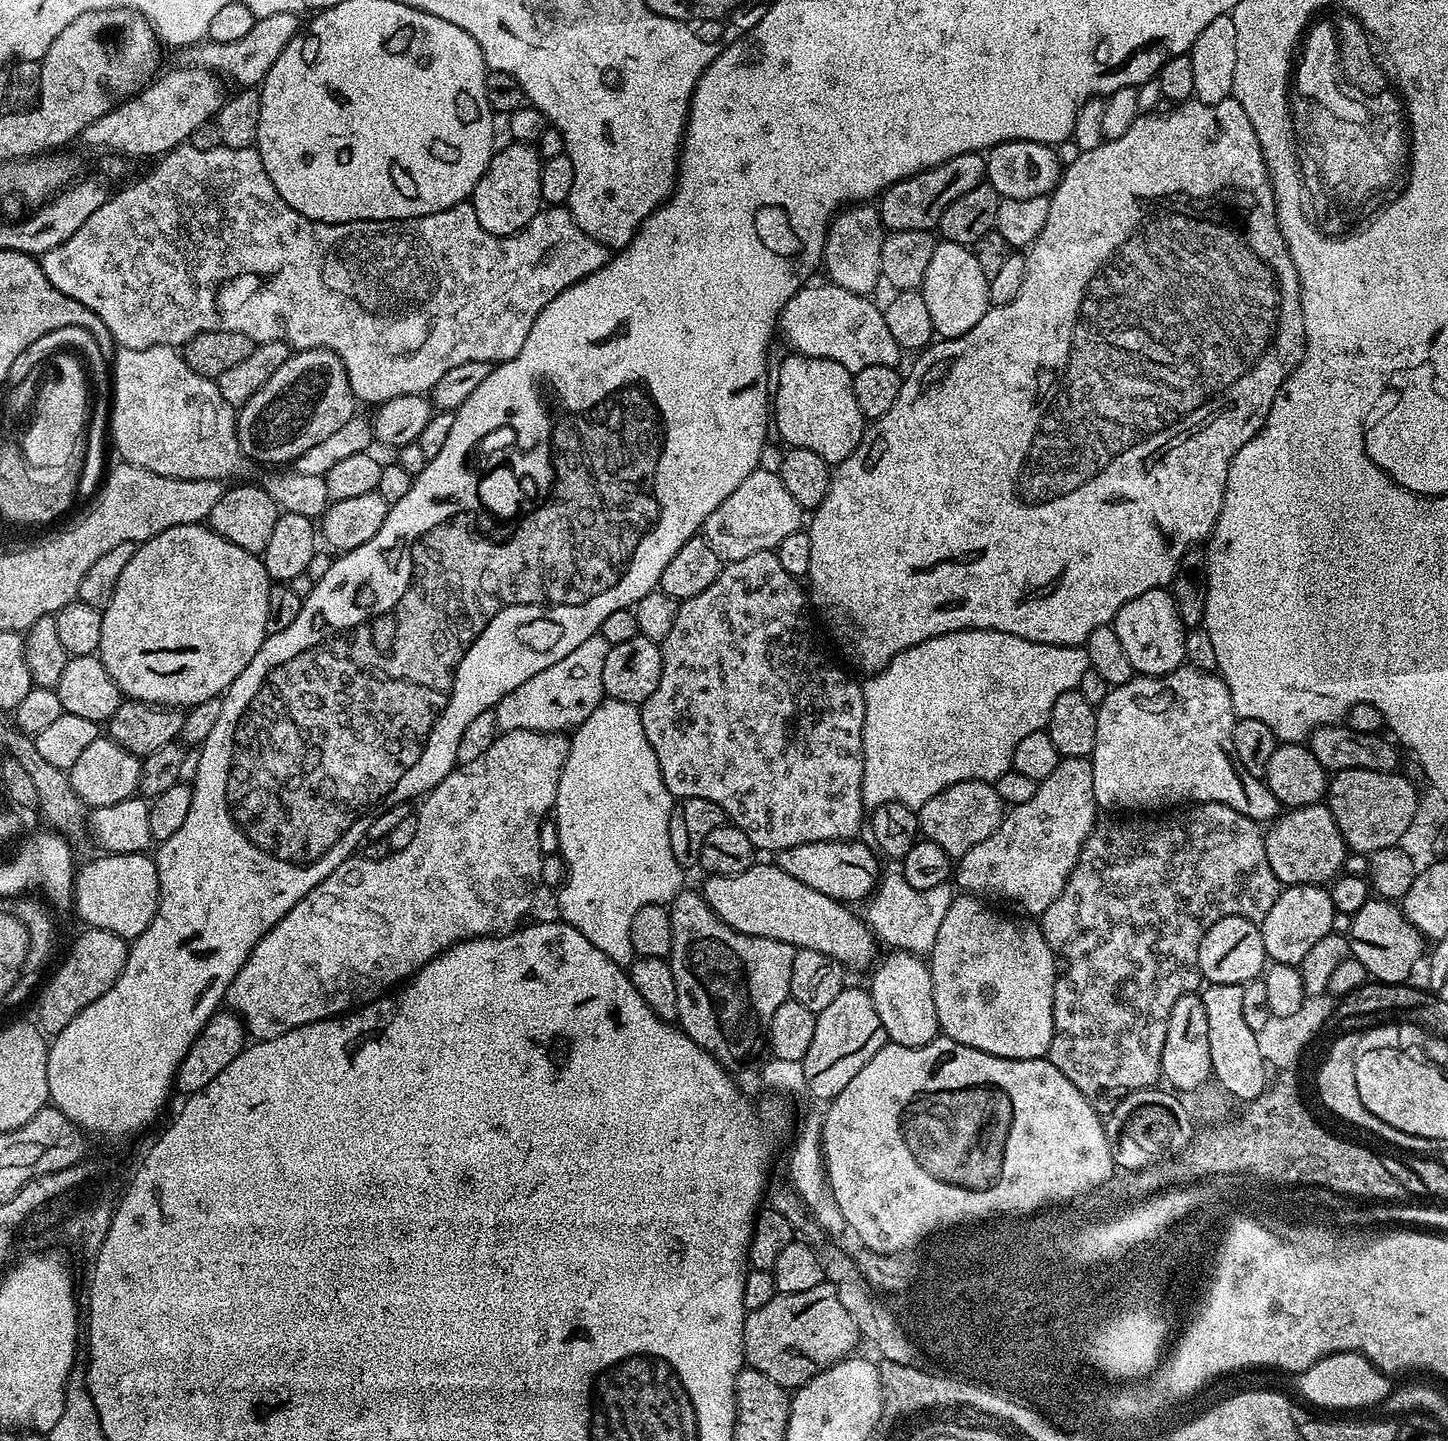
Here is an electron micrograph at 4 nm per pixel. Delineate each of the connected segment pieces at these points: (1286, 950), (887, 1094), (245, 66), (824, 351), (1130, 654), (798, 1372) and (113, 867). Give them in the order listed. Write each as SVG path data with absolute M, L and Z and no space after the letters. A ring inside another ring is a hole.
M1318 884L1287 885L1274 902L1274 906L1270 906L1270 914L1266 914L1266 918L1260 924L1265 957L1278 964L1299 966L1302 958L1306 958L1307 952L1327 932L1333 931L1332 919L1337 919L1337 916L1327 887Z
M941 1035L939 1038L930 1041L926 1046L918 1046L917 1048L886 1042L882 1046L882 1050L878 1050L878 1054L874 1054L874 1058L870 1058L870 1062L866 1062L866 1066L862 1066L862 1070L858 1070L858 1074L854 1074L854 1078L850 1078L849 1084L846 1085L846 1090L839 1092L838 1095L830 1101L827 1108L828 1113L822 1116L822 1155L826 1165L828 1188L834 1194L834 1202L838 1202L838 1210L842 1210L842 1218L844 1219L845 1225L847 1225L849 1229L853 1228L853 1230L856 1231L857 1238L872 1252L904 1252L907 1248L918 1247L935 1228L950 1228L946 1230L956 1230L961 1227L959 1224L968 1224L971 1220L988 1220L991 1216L996 1216L994 1218L1017 1218L1016 1216L1028 1218L1051 1205L1062 1205L1065 1201L1070 1201L1076 1196L1086 1194L1087 1191L1094 1190L1100 1183L1111 1180L1114 1176L1114 1165L1112 1162L1110 1142L1108 1141L1108 1130L1101 1113L1097 1112L1096 1106L1091 1104L1091 1102L1080 1093L1078 1086L1074 1086L1074 1082L1070 1082L1070 1078L1066 1078L1066 1074L1062 1074L1062 1070L1058 1070L1058 1066L1054 1066L1046 1058L1038 1060L1011 1060L1010 1058L1002 1058L1001 1056L986 1054L982 1050L966 1046L962 1042L954 1042L945 1035Z
M294 12L286 14L270 14L257 19L254 30L246 34L238 42L222 42L214 44L204 42L199 45L201 69L207 70L225 81L233 80L236 86L260 86L263 85L264 75L274 66L278 54L286 50L286 46L297 36L302 28L301 17ZM225 76L225 77L224 77Z
M831 282L823 283L813 283L795 292L780 312L778 328L781 333L784 331L792 347L789 349L802 356L833 360L853 374L866 370L866 366L899 365L902 350L886 326L881 305L871 304L868 296L842 290Z
M1151 588L1138 598L1130 598L1114 621L1118 641L1122 644L1130 666L1141 676L1164 676L1185 663L1184 623L1176 609L1176 603L1168 588Z
M825 1282L810 1290L802 1290L789 1296L778 1294L762 1310L748 1312L744 1321L744 1355L747 1363L762 1374L766 1374L778 1386L795 1390L801 1388L810 1378L814 1378L834 1366L839 1360L847 1360L857 1351L856 1343L862 1340L857 1317L848 1313L846 1305L840 1301L836 1288Z
M144 852L118 853L116 855L100 854L97 860L89 864L82 863L75 869L73 882L74 912L81 916L87 927L98 930L110 930L110 934L118 934L126 941L133 941L148 929L160 901L158 886L158 870L155 859Z

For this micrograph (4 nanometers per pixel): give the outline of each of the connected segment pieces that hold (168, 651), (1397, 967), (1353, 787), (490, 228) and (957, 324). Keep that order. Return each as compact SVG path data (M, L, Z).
M203 523L179 524L170 530L162 530L162 534L145 540L137 547L130 562L126 562L122 574L118 574L118 586L114 586L114 594L102 610L104 617L98 655L100 661L106 666L106 674L114 678L114 682L127 699L141 700L143 704L187 710L193 708L195 704L223 697L234 682L234 678L238 678L238 674L242 674L242 670L250 666L250 658L258 654L264 637L269 635L266 630L266 598L269 587L268 571L263 559L257 553L242 550L242 546L234 546L234 542L222 538Z
M1370 898L1350 916L1352 925L1346 929L1351 959L1366 966L1369 977L1381 984L1403 984L1416 968L1424 952L1426 938L1405 918L1399 903L1388 899Z
M1351 768L1335 773L1328 781L1326 803L1342 830L1342 838L1353 853L1373 854L1383 848L1397 847L1402 834L1414 820L1418 799L1415 788L1396 772L1375 772Z
M508 142L501 152L499 149L493 155L492 160L488 163L488 168L482 174L482 178L476 184L476 189L473 190L470 197L470 202L474 206L474 214L478 214L478 222L482 230L486 230L492 236L513 236L514 233L522 231L541 212L541 163L542 157L539 151L528 142Z
M941 239L936 245L934 254L930 257L930 266L926 266L926 278L922 285L924 301L930 313L932 331L937 337L949 340L958 338L970 330L970 326L978 326L981 318L988 313L988 276L982 274L982 266L978 266L978 258L966 244L955 244Z

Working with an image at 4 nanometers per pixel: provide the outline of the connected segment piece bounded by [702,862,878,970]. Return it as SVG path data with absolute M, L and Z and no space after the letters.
M757 862L750 870L742 870L742 874L709 875L707 879L702 887L704 901L727 928L747 936L774 938L794 949L818 950L848 970L873 967L878 940L868 924L861 917L859 920L847 903L818 894L818 890L810 890L806 882L790 878L779 863Z

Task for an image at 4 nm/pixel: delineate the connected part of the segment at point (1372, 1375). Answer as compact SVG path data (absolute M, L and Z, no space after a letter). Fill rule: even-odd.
M1340 1352L1319 1360L1299 1375L1300 1390L1310 1402L1324 1408L1366 1408L1381 1405L1394 1388L1389 1375L1382 1372L1364 1356Z

